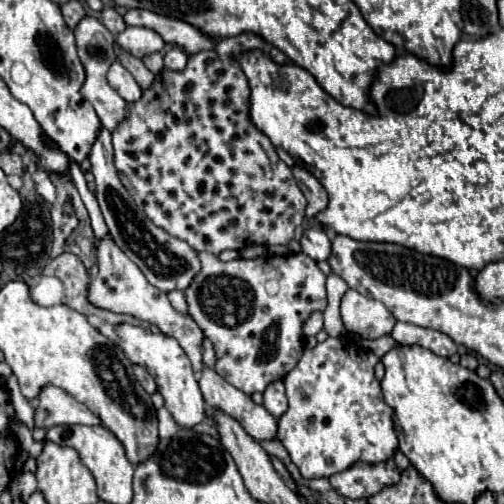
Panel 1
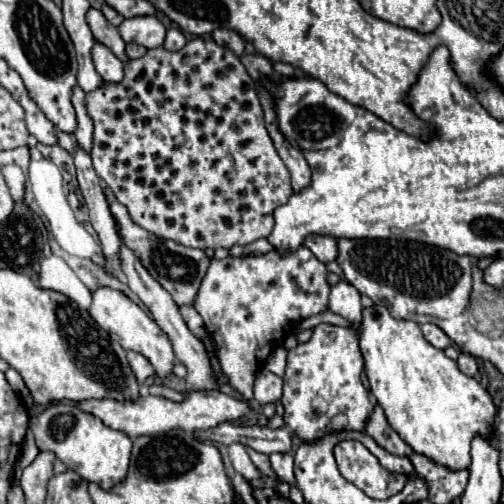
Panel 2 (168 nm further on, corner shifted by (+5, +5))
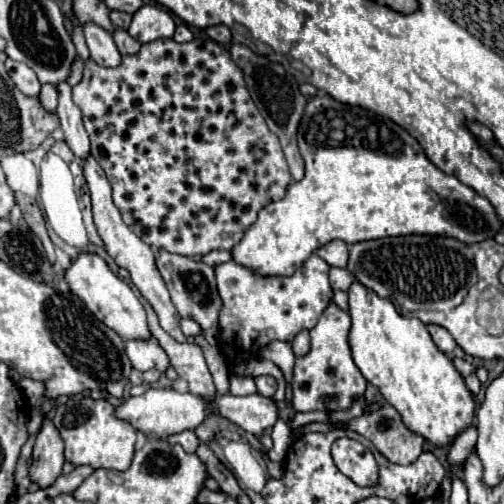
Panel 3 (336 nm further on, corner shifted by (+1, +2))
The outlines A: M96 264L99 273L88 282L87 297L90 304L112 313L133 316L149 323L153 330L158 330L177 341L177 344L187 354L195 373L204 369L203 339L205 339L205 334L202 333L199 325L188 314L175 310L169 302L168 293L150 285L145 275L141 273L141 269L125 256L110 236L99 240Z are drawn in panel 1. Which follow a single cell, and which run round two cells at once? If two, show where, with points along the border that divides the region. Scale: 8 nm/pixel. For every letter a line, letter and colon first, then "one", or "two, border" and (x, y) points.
A: one

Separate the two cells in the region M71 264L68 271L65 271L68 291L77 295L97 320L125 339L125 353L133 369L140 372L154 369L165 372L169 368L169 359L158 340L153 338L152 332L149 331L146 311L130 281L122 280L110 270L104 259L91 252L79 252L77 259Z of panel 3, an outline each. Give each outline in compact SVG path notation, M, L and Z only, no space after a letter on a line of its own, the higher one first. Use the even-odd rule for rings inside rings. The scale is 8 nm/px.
M79 252L77 259L71 264L68 271L65 271L68 291L77 295L97 320L106 324L125 341L145 341L153 338L144 306L135 294L130 281L122 280L110 270L104 259L91 252Z
M155 338L145 341L125 341L125 353L133 369L140 372L155 369L163 373L169 368L169 359Z

